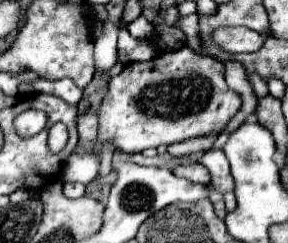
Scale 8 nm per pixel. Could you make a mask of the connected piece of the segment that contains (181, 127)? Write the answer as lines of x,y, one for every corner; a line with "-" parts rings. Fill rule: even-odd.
188,47
166,51
150,61
130,63
120,75
112,77
98,115
100,131
94,151
100,151
104,141
112,143
118,151
140,153
148,147
222,133
240,105
242,97
226,87
222,63
196,55

